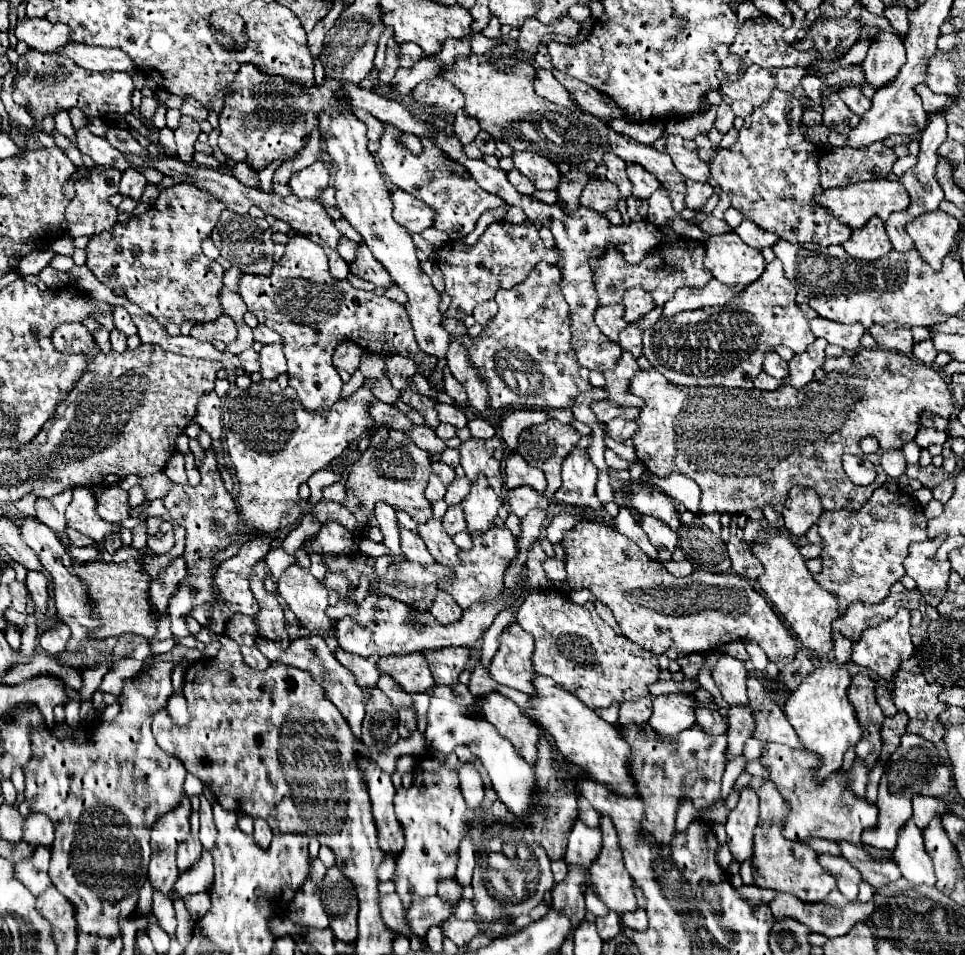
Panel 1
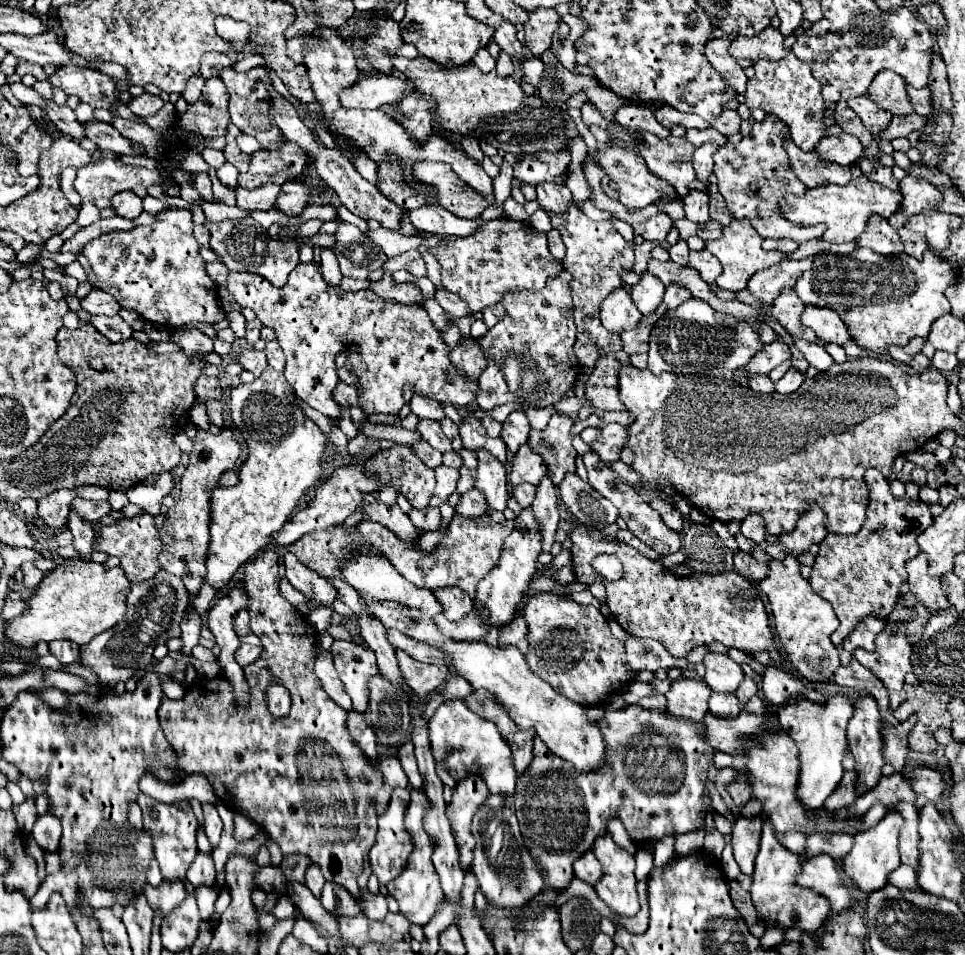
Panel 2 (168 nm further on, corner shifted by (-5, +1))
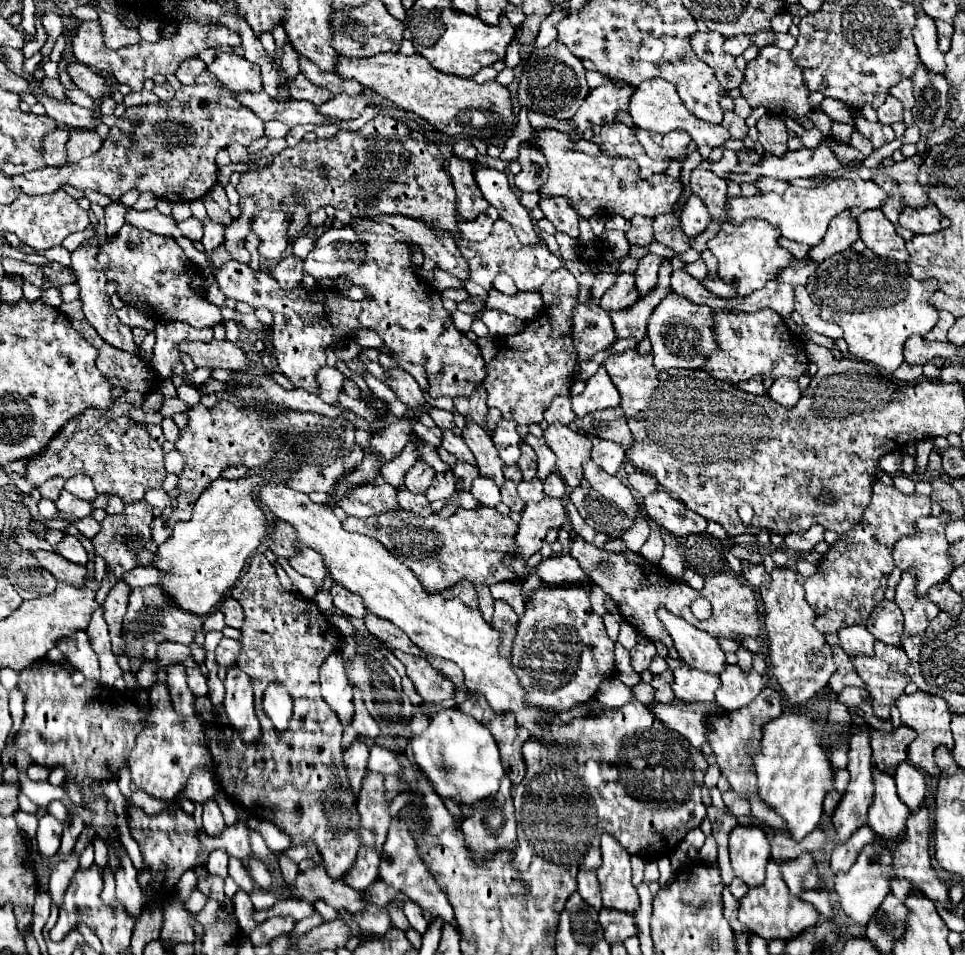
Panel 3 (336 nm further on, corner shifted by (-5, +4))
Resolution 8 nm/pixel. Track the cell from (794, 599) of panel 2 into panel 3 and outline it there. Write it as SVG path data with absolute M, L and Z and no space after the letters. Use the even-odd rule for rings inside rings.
M779 567L771 573L771 583L761 587L761 601L765 607L765 633L769 639L769 659L771 673L781 685L785 699L793 705L811 699L817 691L825 689L829 677L835 673L835 663L831 659L831 647L825 635L815 629L815 611L805 601L803 585L797 583L797 573Z

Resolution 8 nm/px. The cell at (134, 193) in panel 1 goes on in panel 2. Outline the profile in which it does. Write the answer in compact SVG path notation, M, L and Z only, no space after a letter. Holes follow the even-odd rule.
M133 190L115 194L111 198L111 202L113 202L113 210L123 218L135 218L135 216L139 216L143 212L143 202Z

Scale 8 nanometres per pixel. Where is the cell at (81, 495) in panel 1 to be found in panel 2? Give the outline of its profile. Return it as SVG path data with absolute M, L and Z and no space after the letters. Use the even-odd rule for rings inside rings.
M75 510L69 512L69 524L67 528L73 532L73 546L79 550L81 556L91 554L95 542L97 542L97 532L95 532L95 524L89 520L83 520L83 516L79 516Z

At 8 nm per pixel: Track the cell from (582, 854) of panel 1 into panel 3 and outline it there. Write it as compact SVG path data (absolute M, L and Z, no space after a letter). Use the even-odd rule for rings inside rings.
M579 871L577 875L579 881L579 893L587 905L591 905L595 911L601 911L603 903L599 897L599 883L595 871Z

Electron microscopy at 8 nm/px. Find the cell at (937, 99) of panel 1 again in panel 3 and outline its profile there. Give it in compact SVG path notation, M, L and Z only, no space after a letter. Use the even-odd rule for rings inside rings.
M899 81L891 91L889 91L893 97L897 97L905 109L911 109L915 99L913 99L913 83L911 81Z

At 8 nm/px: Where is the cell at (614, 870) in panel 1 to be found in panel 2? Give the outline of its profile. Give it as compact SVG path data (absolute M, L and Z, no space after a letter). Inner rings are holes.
M611 832L599 836L593 852L603 866L603 876L595 884L597 894L621 916L635 916L639 910L635 890L635 858L611 838Z

